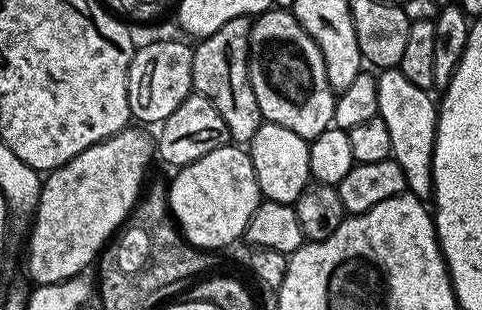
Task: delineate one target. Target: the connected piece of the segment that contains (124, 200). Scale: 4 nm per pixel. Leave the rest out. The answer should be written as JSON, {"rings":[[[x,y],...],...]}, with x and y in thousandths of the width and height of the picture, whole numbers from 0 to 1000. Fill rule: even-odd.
{"rings":[[[268,403],[259,410],[257,419],[230,435],[226,448],[214,448],[195,468],[187,468],[187,481],[170,481],[170,494],[162,494],[162,506],[137,519],[137,532],[114,539],[110,552],[98,555],[95,574],[89,581],[83,610],[83,645],[79,648],[75,677],[62,706],[66,748],[58,758],[58,887],[68,900],[64,906],[68,916],[104,919],[106,913],[118,913],[120,906],[160,897],[168,881],[174,881],[174,871],[178,871],[189,848],[193,858],[193,852],[201,845],[203,826],[214,813],[226,774],[230,774],[224,768],[228,768],[239,745],[243,755],[243,748],[255,735],[257,723],[263,719],[268,694],[272,694],[274,677],[280,674],[284,655],[290,652],[295,619],[301,613],[303,587],[299,590],[299,574],[307,565],[307,535],[315,526],[315,500],[320,513],[317,439],[307,439],[299,423],[305,419],[293,416],[282,403]]]}

